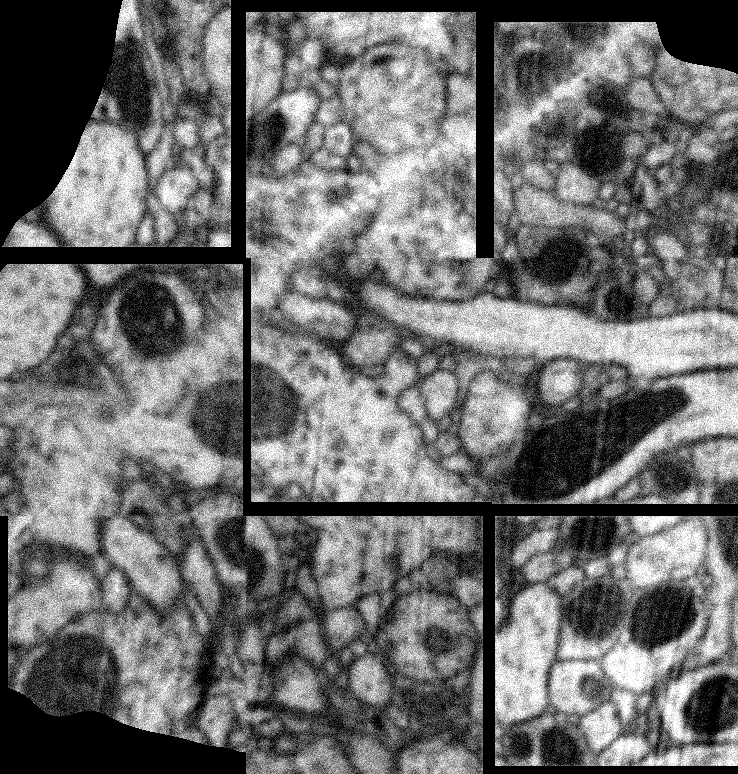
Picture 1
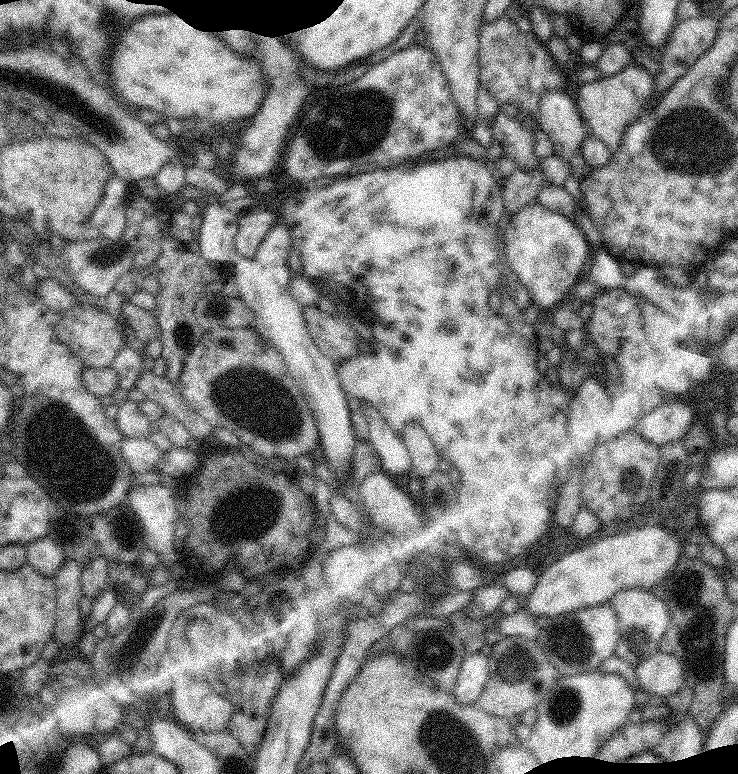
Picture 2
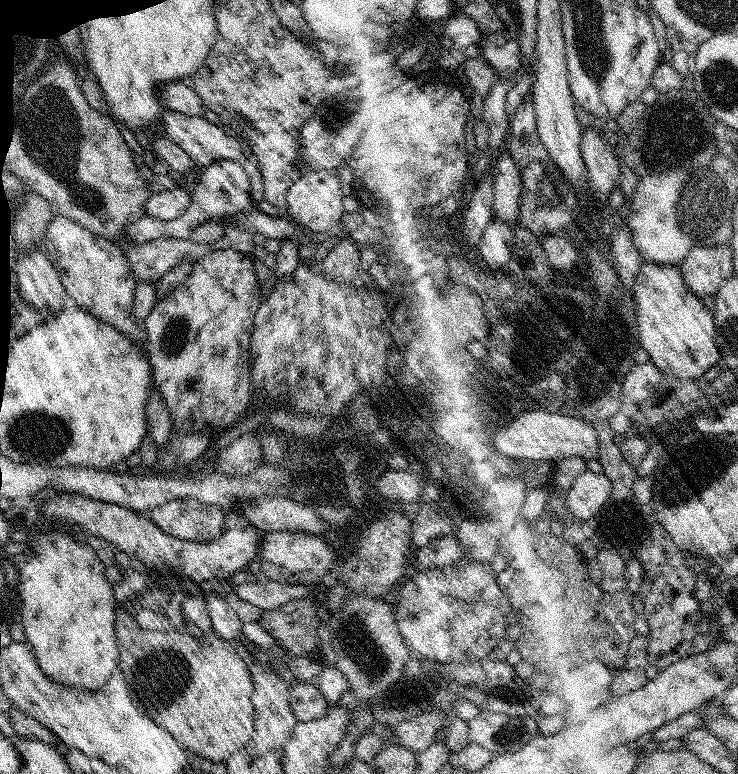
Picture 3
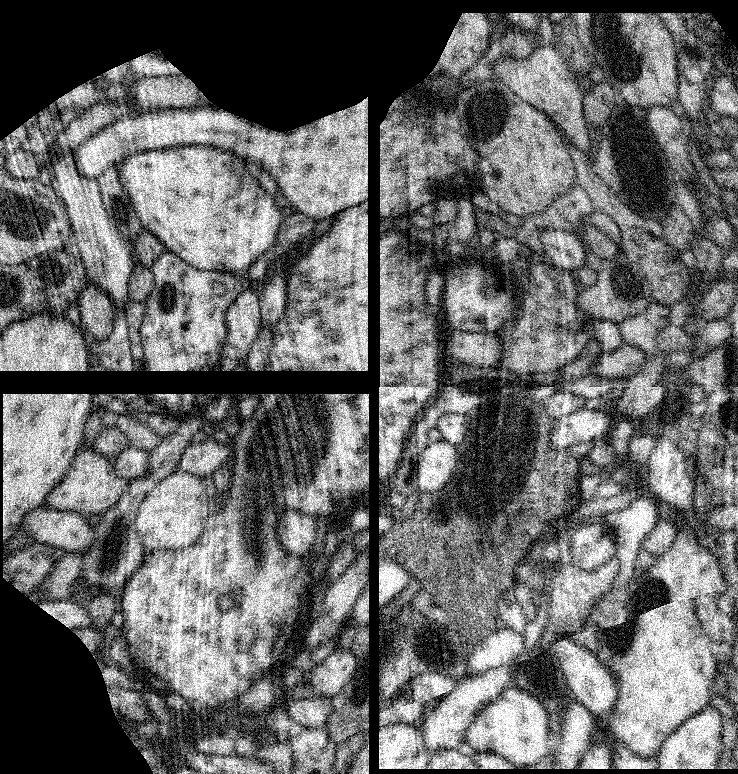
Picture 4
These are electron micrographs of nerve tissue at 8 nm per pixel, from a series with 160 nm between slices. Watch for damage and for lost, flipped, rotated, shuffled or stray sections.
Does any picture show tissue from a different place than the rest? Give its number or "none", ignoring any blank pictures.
none

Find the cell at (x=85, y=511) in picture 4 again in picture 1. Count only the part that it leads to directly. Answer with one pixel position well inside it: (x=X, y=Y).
(x=32, y=615)

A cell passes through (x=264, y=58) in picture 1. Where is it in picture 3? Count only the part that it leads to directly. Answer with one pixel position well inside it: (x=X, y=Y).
(x=198, y=690)

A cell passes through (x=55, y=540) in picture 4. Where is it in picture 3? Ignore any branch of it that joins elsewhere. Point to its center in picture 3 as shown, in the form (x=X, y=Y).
(x=177, y=96)

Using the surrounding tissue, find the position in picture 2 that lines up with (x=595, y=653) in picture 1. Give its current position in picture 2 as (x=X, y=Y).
(x=605, y=647)

